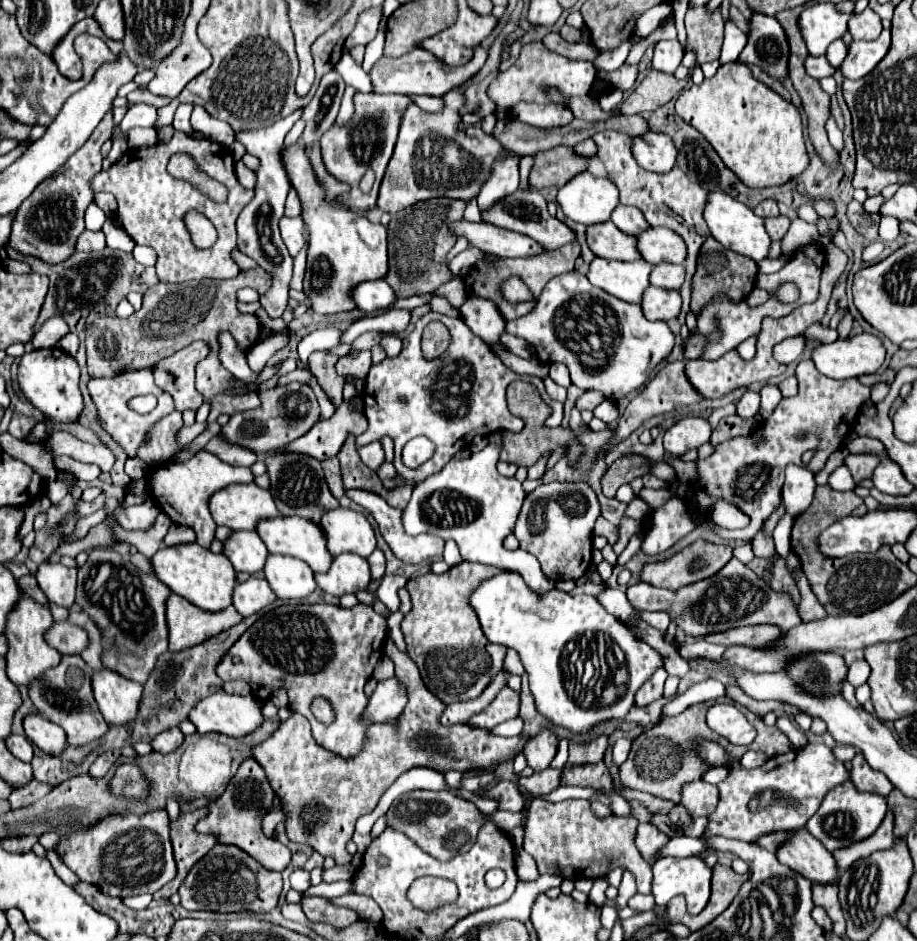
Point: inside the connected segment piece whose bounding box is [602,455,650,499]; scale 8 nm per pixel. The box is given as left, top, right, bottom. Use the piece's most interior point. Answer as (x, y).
(629, 467)

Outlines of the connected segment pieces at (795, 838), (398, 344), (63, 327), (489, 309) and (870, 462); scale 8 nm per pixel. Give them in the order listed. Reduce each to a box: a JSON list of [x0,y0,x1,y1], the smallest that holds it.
[[776,827,838,883],[380,335,402,357],[32,317,70,349],[460,297,506,343],[844,453,880,483]]

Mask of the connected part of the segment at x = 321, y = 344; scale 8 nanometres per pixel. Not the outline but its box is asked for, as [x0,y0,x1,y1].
[298,327,342,369]

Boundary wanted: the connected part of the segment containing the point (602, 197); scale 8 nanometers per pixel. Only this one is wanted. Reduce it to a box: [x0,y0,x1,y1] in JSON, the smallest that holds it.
[556,171,618,225]

